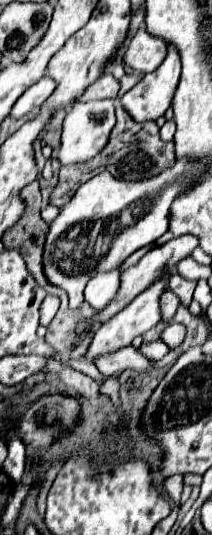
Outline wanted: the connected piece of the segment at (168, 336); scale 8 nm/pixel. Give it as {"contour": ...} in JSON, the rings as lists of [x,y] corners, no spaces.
{"contour":[[[171,322],[171,326],[161,332],[161,340],[163,340],[169,348],[177,348],[177,346],[185,340],[185,334],[187,334],[187,328],[185,328],[183,324]]]}

